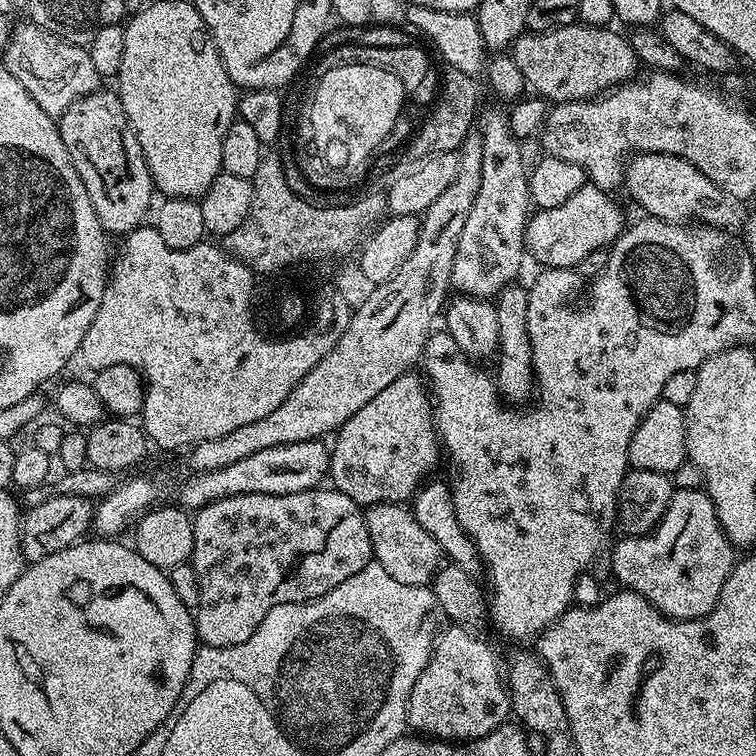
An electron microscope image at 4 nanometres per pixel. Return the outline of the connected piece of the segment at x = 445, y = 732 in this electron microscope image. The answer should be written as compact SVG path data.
M448 626L435 637L432 645L432 657L422 670L418 682L414 682L414 690L408 699L408 728L413 733L423 734L428 738L463 742L477 740L490 734L509 719L512 697L502 671L502 660L484 640L472 640L467 627Z

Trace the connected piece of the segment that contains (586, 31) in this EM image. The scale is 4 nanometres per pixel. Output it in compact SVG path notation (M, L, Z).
M577 22L553 32L528 32L512 43L510 55L518 70L522 70L525 85L543 99L590 100L629 83L637 75L638 61L631 39L612 31L611 27L591 28Z

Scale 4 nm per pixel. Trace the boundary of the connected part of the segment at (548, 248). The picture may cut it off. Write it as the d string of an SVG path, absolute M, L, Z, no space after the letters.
M585 182L582 190L571 198L566 198L562 206L554 206L531 213L524 231L524 247L527 255L545 269L575 269L586 258L586 254L594 254L594 250L608 248L616 243L620 233L626 227L624 212L615 200L611 191L599 188L597 184Z

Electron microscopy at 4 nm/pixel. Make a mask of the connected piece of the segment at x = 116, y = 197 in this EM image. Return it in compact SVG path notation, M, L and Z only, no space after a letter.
M101 90L99 92L91 92L88 96L80 97L78 102L74 102L66 111L58 118L58 127L60 129L60 137L66 146L66 150L72 159L74 170L78 170L78 178L82 178L82 186L86 186L86 194L90 194L90 202L94 206L94 210L98 214L100 224L104 228L105 233L113 234L112 232L120 232L119 234L127 234L134 231L135 228L141 227L145 223L144 215L153 207L152 192L154 193L154 185L152 183L152 175L146 166L146 158L142 154L142 146L138 146L138 138L134 134L134 130L130 126L130 122L126 118L126 110L122 106L119 95L115 91L107 92Z

